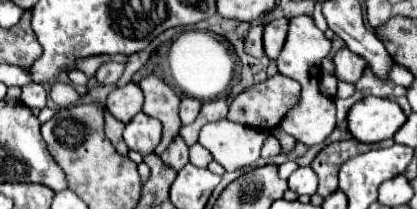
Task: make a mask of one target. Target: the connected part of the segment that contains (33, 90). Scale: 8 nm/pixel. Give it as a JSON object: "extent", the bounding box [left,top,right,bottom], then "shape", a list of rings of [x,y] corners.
{"extent":[22,82,48,108],"shape":[[[30,82],[30,84],[22,86],[22,102],[28,108],[44,108],[46,100],[48,100],[48,94],[46,94],[44,86],[40,86],[36,82]]]}

